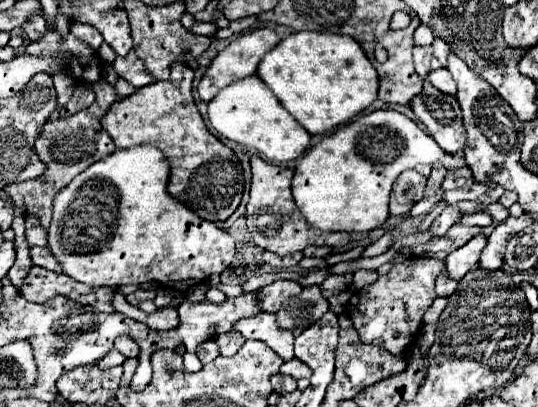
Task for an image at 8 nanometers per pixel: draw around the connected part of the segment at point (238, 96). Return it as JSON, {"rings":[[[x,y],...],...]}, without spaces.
{"rings":[[[257,76],[237,80],[223,88],[207,104],[207,116],[211,126],[223,138],[255,148],[275,164],[283,164],[303,156],[311,144],[311,134],[281,106],[277,96]]]}

